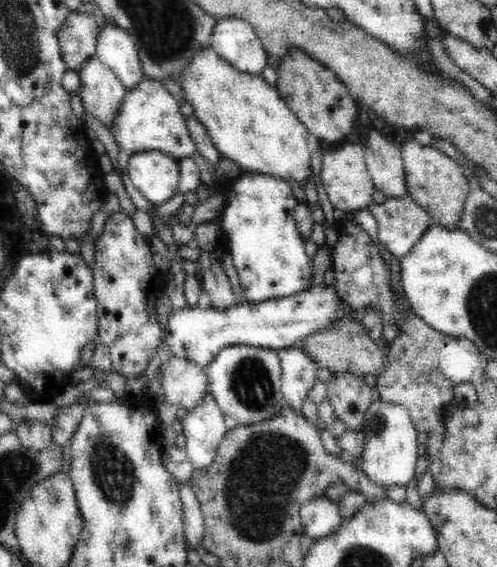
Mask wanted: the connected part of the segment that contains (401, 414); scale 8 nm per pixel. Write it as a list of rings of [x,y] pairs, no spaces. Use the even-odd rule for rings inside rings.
[[[381,399],[372,400],[366,412],[361,431],[364,436],[362,471],[377,487],[397,485],[406,487],[416,474],[417,431],[403,406],[396,406]]]

